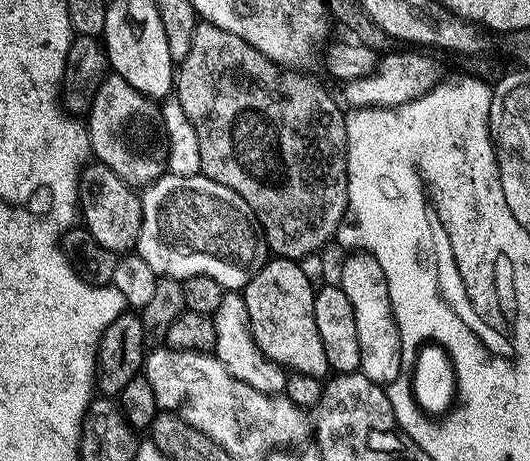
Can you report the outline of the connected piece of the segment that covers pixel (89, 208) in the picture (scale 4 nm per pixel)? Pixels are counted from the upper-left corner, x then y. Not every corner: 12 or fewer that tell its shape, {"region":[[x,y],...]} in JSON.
{"region":[[106,163],[79,173],[82,226],[131,251],[143,201]]}

